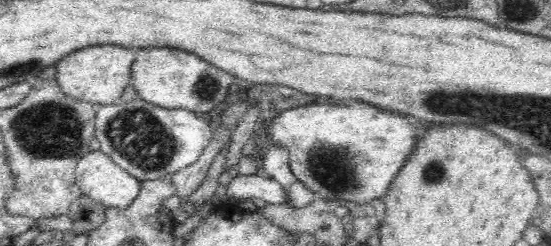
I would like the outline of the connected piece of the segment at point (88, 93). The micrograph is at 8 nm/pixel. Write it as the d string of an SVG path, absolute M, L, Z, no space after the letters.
M111 44L84 47L56 63L55 77L61 91L73 99L88 101L97 106L115 104L120 101L125 87L129 87L133 63L139 50L136 47L126 48Z

